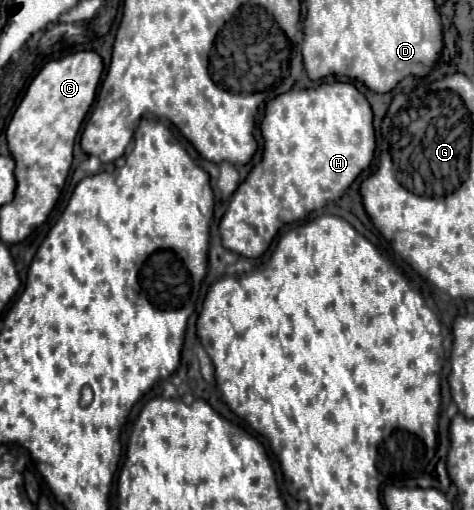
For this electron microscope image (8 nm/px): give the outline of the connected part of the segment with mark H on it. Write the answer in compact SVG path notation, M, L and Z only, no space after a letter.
M322 82L316 88L290 90L276 96L266 104L260 132L264 138L262 160L238 186L218 226L224 248L246 258L260 258L282 226L308 216L330 200L338 200L356 176L370 166L376 148L370 104L350 82Z

